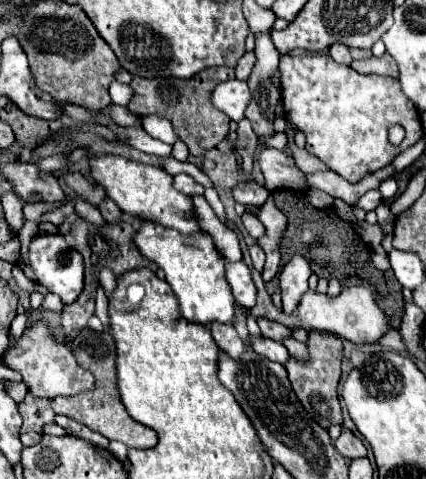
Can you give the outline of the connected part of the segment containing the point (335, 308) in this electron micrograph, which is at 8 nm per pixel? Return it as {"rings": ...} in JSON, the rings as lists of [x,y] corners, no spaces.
{"rings":[[[349,286],[349,288],[343,288],[339,296],[333,296],[333,298],[327,294],[309,290],[303,294],[297,306],[297,316],[305,328],[329,332],[353,344],[373,344],[379,338],[383,338],[387,332],[395,330],[387,314],[377,306],[369,286]]]}

